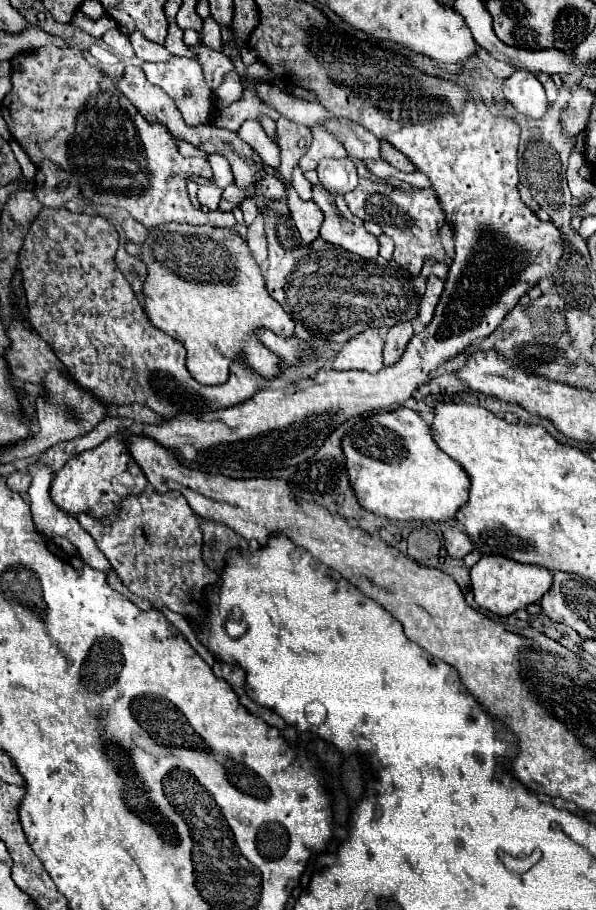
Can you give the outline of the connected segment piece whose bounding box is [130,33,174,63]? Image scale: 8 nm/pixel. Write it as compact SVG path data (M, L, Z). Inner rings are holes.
M132 33L132 35L130 35L130 41L132 41L132 47L134 47L134 51L136 51L136 57L142 59L142 61L166 63L166 59L172 59L172 57L174 57L164 45L152 43L152 41L148 41L144 35L140 35L140 33Z

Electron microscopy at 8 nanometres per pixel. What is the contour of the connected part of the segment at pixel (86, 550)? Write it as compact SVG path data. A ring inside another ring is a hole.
M30 465L30 475L32 475L32 485L30 485L30 509L32 509L32 519L34 519L34 525L40 533L44 533L48 539L52 539L54 535L60 535L60 537L66 537L80 553L82 561L88 563L90 567L94 569L100 569L100 571L110 571L110 563L108 559L102 555L102 551L98 551L94 539L80 527L80 523L76 523L76 517L72 515L64 515L64 511L60 511L52 499L50 499L50 483L52 483L52 471L48 467L42 467L42 465Z

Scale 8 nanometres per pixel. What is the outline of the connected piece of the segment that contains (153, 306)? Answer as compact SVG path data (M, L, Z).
M160 225L140 245L126 243L126 251L130 255L144 255L148 275L142 293L146 297L144 311L148 321L186 349L186 369L198 383L224 383L228 379L228 365L238 353L244 353L250 367L262 377L278 373L280 359L264 345L252 345L250 335L254 329L266 327L280 337L290 337L294 321L268 295L260 267L236 231Z

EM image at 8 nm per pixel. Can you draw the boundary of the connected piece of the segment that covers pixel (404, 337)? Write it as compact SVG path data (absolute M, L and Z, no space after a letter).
M400 323L390 327L388 337L386 337L386 345L384 345L384 365L392 365L396 363L404 351L408 341L412 339L412 325L410 323Z

